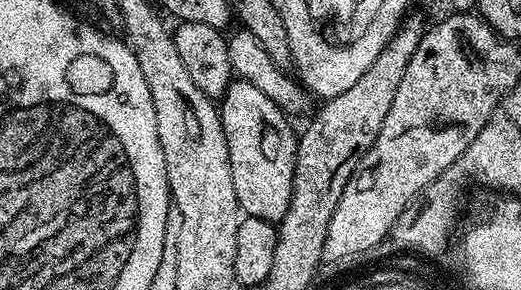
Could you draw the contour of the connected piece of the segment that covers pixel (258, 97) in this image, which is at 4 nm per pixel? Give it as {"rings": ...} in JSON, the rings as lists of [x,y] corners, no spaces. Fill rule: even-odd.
{"rings":[[[246,79],[230,82],[219,100],[219,110],[238,208],[248,217],[259,217],[274,225],[281,223],[291,205],[298,132],[293,132],[286,112]]]}

